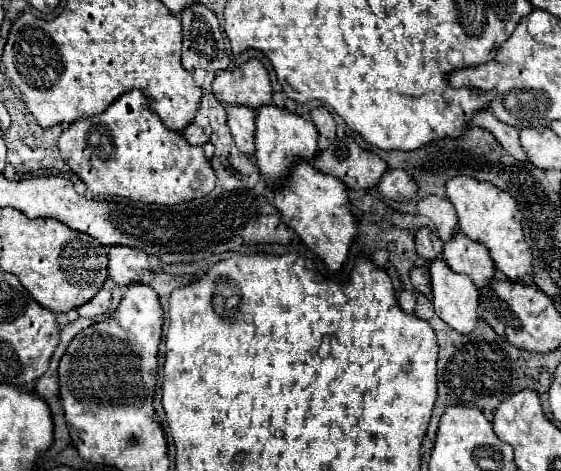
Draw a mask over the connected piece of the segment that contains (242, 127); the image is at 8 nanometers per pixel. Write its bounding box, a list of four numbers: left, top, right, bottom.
[227,105,255,155]

